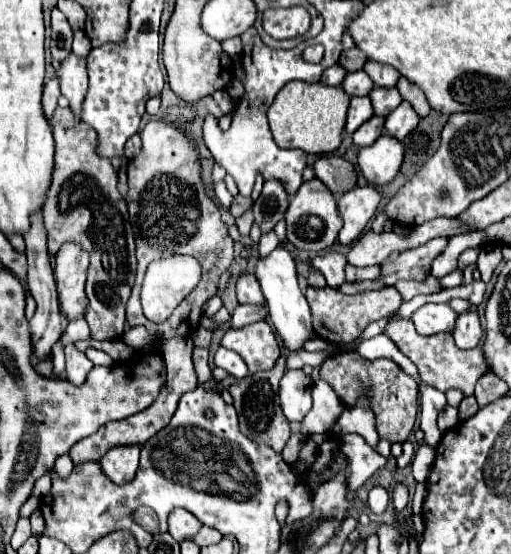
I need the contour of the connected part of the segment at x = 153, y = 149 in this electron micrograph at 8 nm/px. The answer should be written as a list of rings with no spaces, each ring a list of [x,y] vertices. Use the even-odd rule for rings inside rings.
[[[150,121],[142,133],[142,151],[128,163],[128,213],[134,225],[134,239],[136,239],[136,259],[138,259],[138,273],[136,283],[132,287],[132,297],[126,305],[126,321],[130,327],[144,325],[152,337],[186,337],[190,335],[200,319],[202,319],[202,305],[206,299],[214,297],[218,291],[220,275],[232,263],[232,239],[228,235],[226,225],[220,219],[218,205],[206,195],[202,175],[200,175],[200,155],[196,151],[196,143],[190,135],[164,121]],[[166,255],[192,255],[200,261],[204,273],[198,287],[188,295],[180,307],[172,313],[172,317],[160,325],[148,323],[140,307],[140,285],[150,261],[166,257]]]

